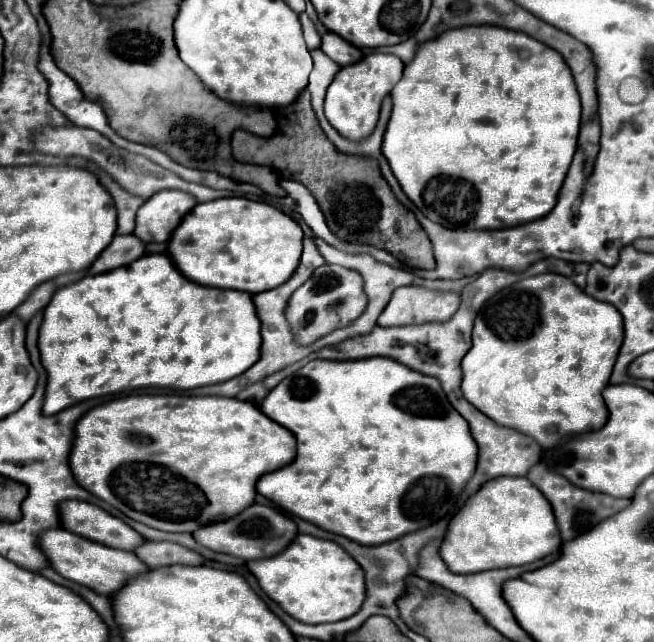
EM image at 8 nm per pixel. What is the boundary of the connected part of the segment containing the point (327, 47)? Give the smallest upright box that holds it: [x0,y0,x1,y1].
[320,32,362,66]

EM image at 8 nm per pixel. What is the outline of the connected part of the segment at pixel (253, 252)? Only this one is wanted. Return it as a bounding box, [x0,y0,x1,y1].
[168,198,302,292]

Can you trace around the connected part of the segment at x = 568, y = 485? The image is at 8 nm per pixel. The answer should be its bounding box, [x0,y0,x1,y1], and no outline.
[528,462,630,542]

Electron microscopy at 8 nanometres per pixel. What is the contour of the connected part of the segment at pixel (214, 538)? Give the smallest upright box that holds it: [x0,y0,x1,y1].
[194,504,298,562]

